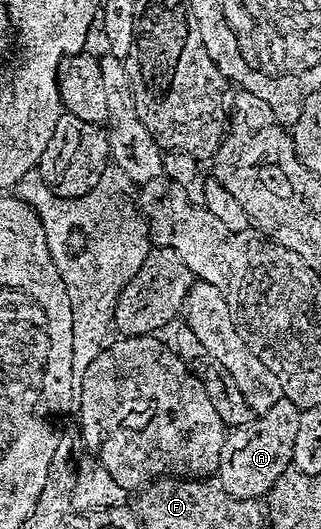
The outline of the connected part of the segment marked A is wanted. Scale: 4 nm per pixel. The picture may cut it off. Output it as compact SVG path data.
M283 398L250 418L254 420L227 431L216 473L217 483L225 492L241 500L258 500L270 493L277 479L292 468L292 446L296 442L301 413L302 409Z

